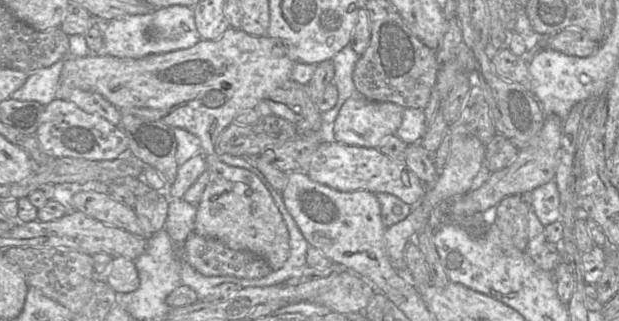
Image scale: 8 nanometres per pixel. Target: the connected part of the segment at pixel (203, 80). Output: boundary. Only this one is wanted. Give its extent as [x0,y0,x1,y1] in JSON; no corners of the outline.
[60,27,295,157]

